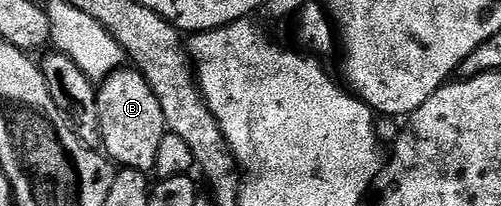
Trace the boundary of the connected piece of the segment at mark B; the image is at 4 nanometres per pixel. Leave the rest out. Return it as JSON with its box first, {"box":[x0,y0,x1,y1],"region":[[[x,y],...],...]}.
{"box":[96,68,166,171],"region":[[[135,68],[116,70],[99,83],[96,99],[103,153],[117,167],[126,170],[155,171],[158,144],[162,144],[166,127],[162,116],[162,104],[158,104],[158,96],[154,96],[150,84],[146,84],[139,70]]]}

